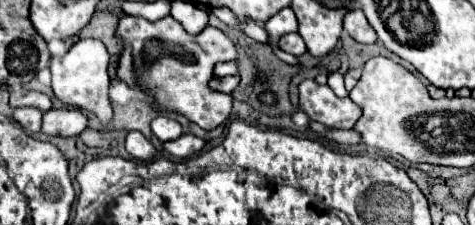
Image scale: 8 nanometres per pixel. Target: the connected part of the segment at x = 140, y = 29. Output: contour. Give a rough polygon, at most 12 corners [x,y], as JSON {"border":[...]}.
{"border":[[123,16],[137,88],[157,110],[203,130],[233,98],[213,90],[235,44],[219,28],[189,34],[173,16]]}

